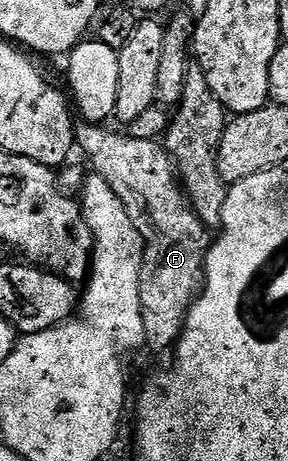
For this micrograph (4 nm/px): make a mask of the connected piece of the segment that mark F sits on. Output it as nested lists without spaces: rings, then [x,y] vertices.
[[[84,121],[78,122],[75,127],[75,143],[85,154],[90,163],[92,174],[103,177],[111,189],[115,189],[115,197],[123,201],[127,209],[127,217],[135,225],[135,229],[145,241],[145,257],[147,273],[141,277],[141,312],[145,326],[145,342],[148,350],[165,351],[174,346],[185,330],[185,319],[189,316],[189,309],[200,296],[205,282],[205,256],[211,246],[207,228],[199,216],[189,205],[177,168],[168,151],[160,142],[152,139],[137,139],[134,135],[122,133],[116,135],[113,131],[104,131],[101,125],[94,125]]]

